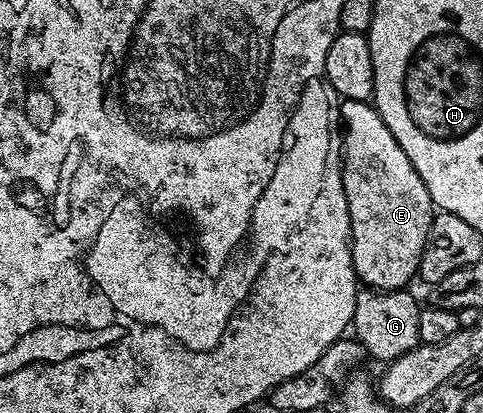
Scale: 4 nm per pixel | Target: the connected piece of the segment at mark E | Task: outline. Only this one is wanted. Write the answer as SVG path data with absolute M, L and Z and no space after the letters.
M345 99L339 104L342 131L344 127L344 147L342 143L342 170L346 205L350 209L352 222L352 264L356 278L365 288L377 291L399 291L409 286L408 282L417 278L420 269L422 249L430 233L434 204L422 177L410 165L410 157L402 153L402 145L394 141L394 133L386 129L386 121L368 101Z

